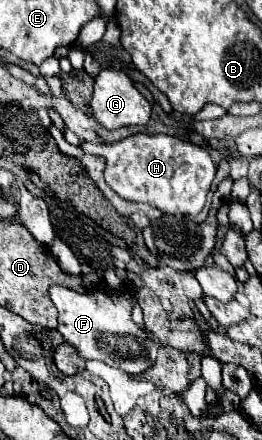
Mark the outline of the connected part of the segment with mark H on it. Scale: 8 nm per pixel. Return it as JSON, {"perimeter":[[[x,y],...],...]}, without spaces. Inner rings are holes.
{"perimeter":[[[134,134],[116,144],[84,142],[80,148],[86,154],[106,158],[104,178],[116,194],[132,202],[150,204],[164,214],[200,214],[216,174],[216,166],[206,146],[196,146],[168,134]]]}

